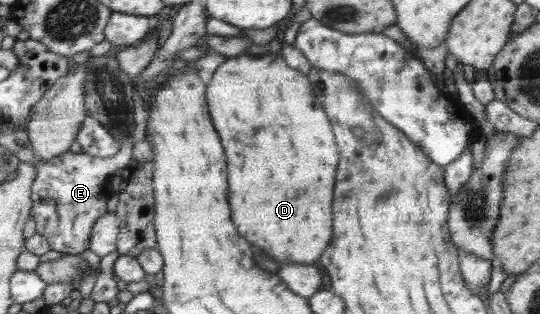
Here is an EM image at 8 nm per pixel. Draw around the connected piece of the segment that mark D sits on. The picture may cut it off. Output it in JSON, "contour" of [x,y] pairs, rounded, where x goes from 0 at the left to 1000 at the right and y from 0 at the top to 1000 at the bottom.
{"contour":[[[474,166],[420,185],[407,204],[393,239],[383,283],[385,350],[391,354],[393,392],[406,430],[415,430],[415,468],[422,468],[422,589],[426,589],[426,659],[430,659],[430,697],[437,697],[437,723],[444,723],[444,748],[459,761],[470,787],[489,793],[493,812],[500,812],[519,844],[541,838],[563,838],[578,844],[600,793],[615,768],[615,627],[619,627],[619,583],[622,583],[622,525],[626,525],[626,468],[619,455],[615,398],[593,341],[589,315],[574,296],[574,258],[556,226],[530,207],[530,194],[519,172],[504,166],[481,172]]]}

